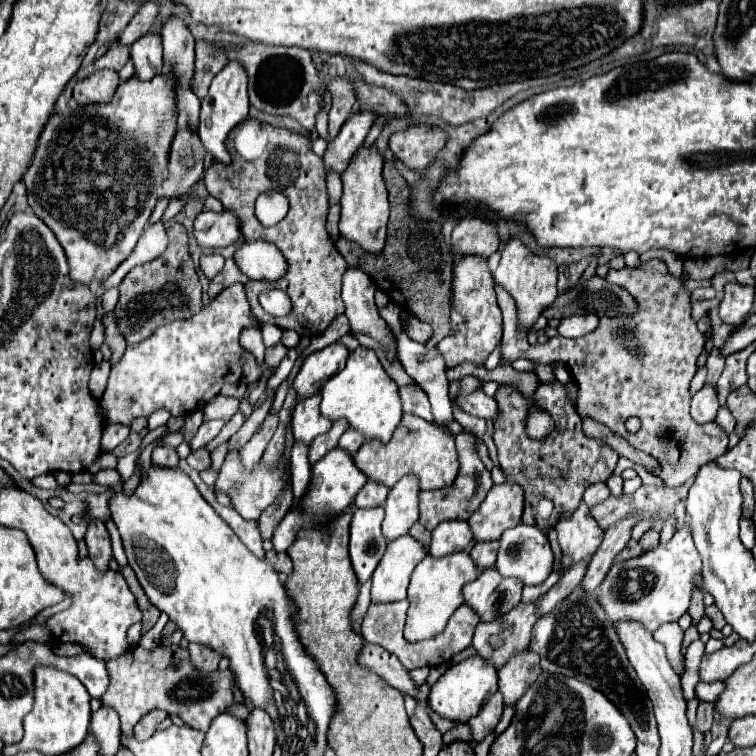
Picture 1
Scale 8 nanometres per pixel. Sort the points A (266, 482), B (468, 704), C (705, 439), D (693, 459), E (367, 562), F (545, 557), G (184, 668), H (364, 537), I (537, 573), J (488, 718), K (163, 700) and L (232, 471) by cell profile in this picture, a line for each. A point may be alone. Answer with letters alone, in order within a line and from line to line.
A L
B
C D
E H
F I
G K
J

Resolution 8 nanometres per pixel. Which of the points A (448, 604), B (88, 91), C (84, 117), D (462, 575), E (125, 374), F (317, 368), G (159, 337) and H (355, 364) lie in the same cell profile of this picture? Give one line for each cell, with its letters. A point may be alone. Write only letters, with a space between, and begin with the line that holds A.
A D
B
C
E G
F
H

